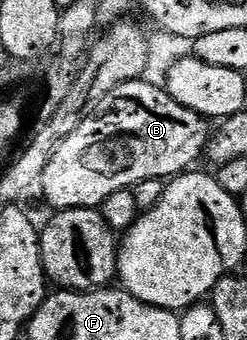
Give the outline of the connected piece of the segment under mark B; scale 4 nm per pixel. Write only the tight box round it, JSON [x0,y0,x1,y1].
[41,81,209,211]

